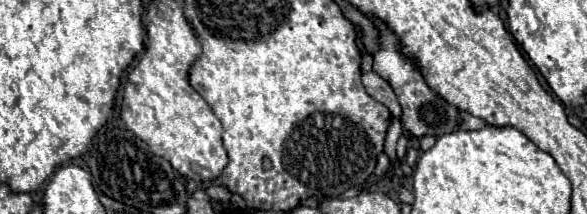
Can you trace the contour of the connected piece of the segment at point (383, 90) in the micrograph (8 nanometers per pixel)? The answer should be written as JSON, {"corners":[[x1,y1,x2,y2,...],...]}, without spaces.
{"corners":[[365,72,365,74,363,74,363,86,365,86,365,90,367,90,375,100,379,100,381,104,385,104,385,106,391,110,393,118,399,118,399,116,401,116,401,106,399,106,399,100,397,100,395,92,391,90,391,86,389,86,379,74,375,74,375,72]]}

